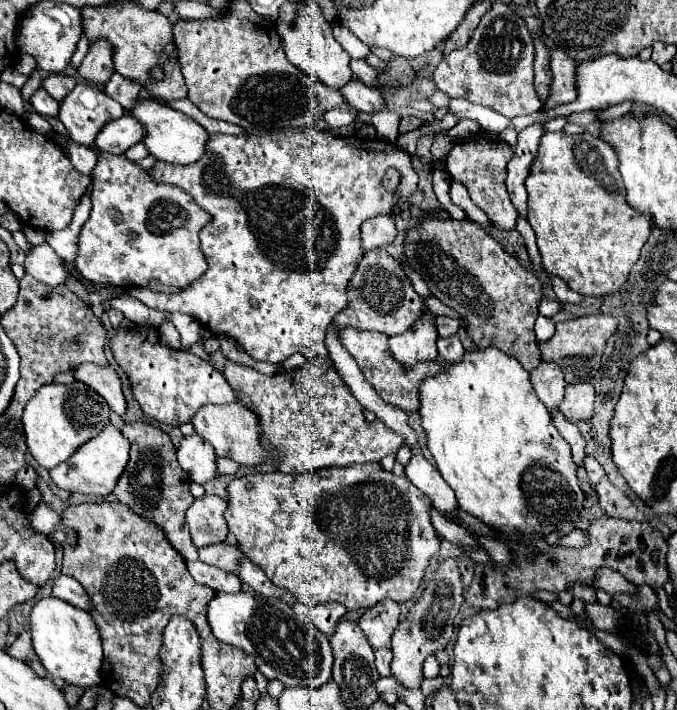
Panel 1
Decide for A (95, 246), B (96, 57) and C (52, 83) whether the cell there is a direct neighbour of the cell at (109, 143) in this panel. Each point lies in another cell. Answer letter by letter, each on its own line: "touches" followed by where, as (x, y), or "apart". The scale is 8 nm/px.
A: touches (109, 152)
B: apart
C: apart

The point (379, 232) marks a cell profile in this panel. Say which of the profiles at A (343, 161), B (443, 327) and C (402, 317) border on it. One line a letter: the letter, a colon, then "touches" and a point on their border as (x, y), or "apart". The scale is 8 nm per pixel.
A: touches (363, 222)
B: apart
C: touches (373, 248)

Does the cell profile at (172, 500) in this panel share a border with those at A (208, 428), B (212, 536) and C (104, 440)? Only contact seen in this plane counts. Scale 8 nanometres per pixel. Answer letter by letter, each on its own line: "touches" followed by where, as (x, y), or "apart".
A: apart
B: touches (189, 526)
C: touches (128, 459)

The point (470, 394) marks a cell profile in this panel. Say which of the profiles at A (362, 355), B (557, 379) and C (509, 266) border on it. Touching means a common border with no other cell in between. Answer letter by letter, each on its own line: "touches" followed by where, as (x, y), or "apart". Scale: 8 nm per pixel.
A: touches (423, 380)
B: touches (536, 393)
C: touches (503, 352)

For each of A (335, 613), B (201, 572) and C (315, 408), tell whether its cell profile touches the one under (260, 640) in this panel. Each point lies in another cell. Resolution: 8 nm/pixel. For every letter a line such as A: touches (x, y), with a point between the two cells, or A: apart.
A: touches (321, 631)
B: touches (228, 592)
C: apart

